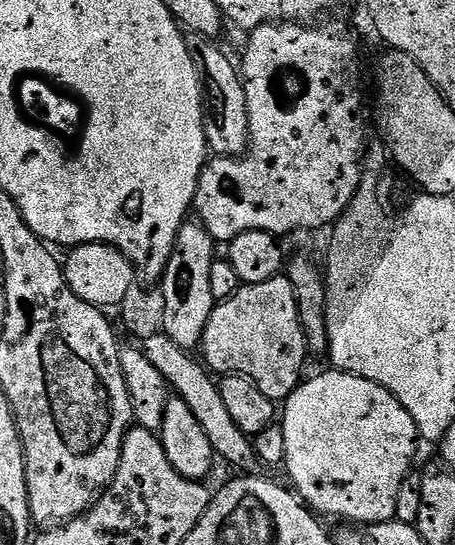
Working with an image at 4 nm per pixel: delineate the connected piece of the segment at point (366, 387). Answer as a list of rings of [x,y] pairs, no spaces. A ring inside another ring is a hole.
[[[330,371],[331,373],[319,373],[316,377],[308,376],[300,380],[299,386],[287,396],[286,401],[281,405],[281,424],[285,435],[285,459],[283,465],[287,473],[291,476],[290,484],[300,501],[316,515],[327,517],[340,517],[343,523],[354,523],[356,526],[376,525],[382,521],[389,521],[394,518],[397,507],[397,491],[401,491],[401,483],[405,483],[407,474],[412,472],[415,461],[415,452],[421,446],[421,438],[417,431],[417,423],[413,423],[413,415],[397,403],[397,399],[385,387],[377,387],[377,383],[369,383],[369,379],[358,377],[352,373],[341,373]]]

